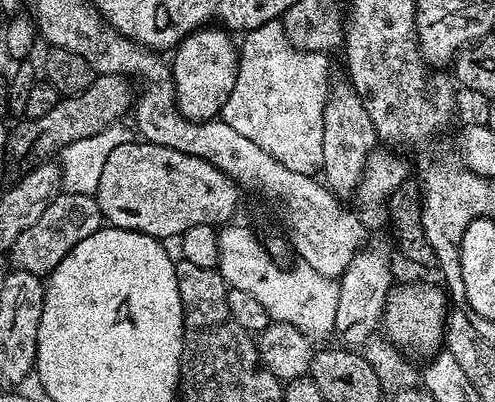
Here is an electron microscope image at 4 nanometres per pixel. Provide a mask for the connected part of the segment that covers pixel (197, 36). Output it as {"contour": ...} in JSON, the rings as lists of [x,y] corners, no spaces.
{"contour":[[[200,28],[174,47],[173,55],[175,54],[175,58],[173,57],[171,62],[171,75],[175,81],[175,102],[179,106],[179,111],[187,118],[210,122],[222,115],[225,100],[229,100],[229,92],[233,92],[235,81],[239,78],[241,69],[240,47],[230,37],[234,38],[223,28]]]}

